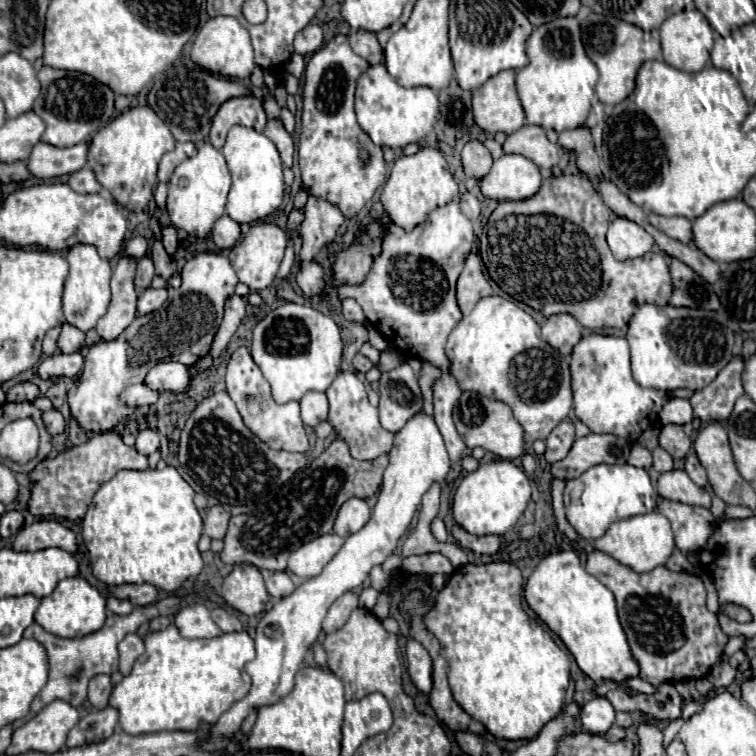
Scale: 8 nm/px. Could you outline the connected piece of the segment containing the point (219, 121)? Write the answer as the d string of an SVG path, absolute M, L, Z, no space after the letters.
M242 95L242 97L232 97L226 103L220 105L218 113L212 119L212 129L210 129L210 143L216 149L222 149L224 139L228 135L228 129L234 125L244 125L244 127L262 127L258 131L264 131L268 123L268 117L262 107L262 99L254 95Z

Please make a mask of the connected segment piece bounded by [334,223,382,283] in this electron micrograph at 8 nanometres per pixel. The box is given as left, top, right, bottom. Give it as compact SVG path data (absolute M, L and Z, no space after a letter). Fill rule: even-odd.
M378 223L368 225L368 231L364 237L358 239L358 243L364 245L350 245L346 251L342 251L336 257L334 269L336 269L336 281L342 283L360 283L364 275L370 271L372 257L380 253L382 243L382 227Z

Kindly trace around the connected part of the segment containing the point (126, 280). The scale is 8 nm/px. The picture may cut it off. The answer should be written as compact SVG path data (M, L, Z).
M120 257L114 263L114 273L112 273L112 283L110 283L112 301L110 301L108 313L96 325L96 331L104 341L118 339L136 317L138 293L132 283L134 271L136 271L134 257Z

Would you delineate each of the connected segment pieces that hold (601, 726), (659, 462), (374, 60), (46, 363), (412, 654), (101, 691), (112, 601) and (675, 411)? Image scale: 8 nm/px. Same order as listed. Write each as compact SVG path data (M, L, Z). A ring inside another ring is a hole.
M596 697L592 701L588 701L584 707L582 707L582 713L580 713L580 721L582 721L582 727L590 733L598 733L598 735L604 735L616 721L616 711L612 707L612 703L606 699L606 697Z
M656 447L652 451L652 457L654 457L654 469L658 473L664 473L664 471L672 469L672 455L668 455L668 451L664 451L662 447Z
M354 31L348 35L350 43L352 43L352 51L356 51L356 55L364 57L369 65L384 65L383 50L376 39L374 33L370 31Z
M70 353L70 355L52 355L44 359L38 367L38 375L42 379L54 379L54 377L76 377L84 367L84 357L80 353Z
M408 639L406 645L406 659L408 659L408 675L412 683L422 691L430 693L432 691L432 659L428 651L414 639Z
M96 675L88 685L88 701L94 709L108 707L108 697L112 693L110 675Z
M108 597L108 605L106 605L112 613L116 613L116 615L128 615L132 609L134 609L134 605L132 603L128 603L126 599L118 599L118 597Z
M672 397L660 411L660 421L662 425L666 423L678 423L678 425L684 425L684 423L690 423L692 421L692 405L688 399L676 399Z

